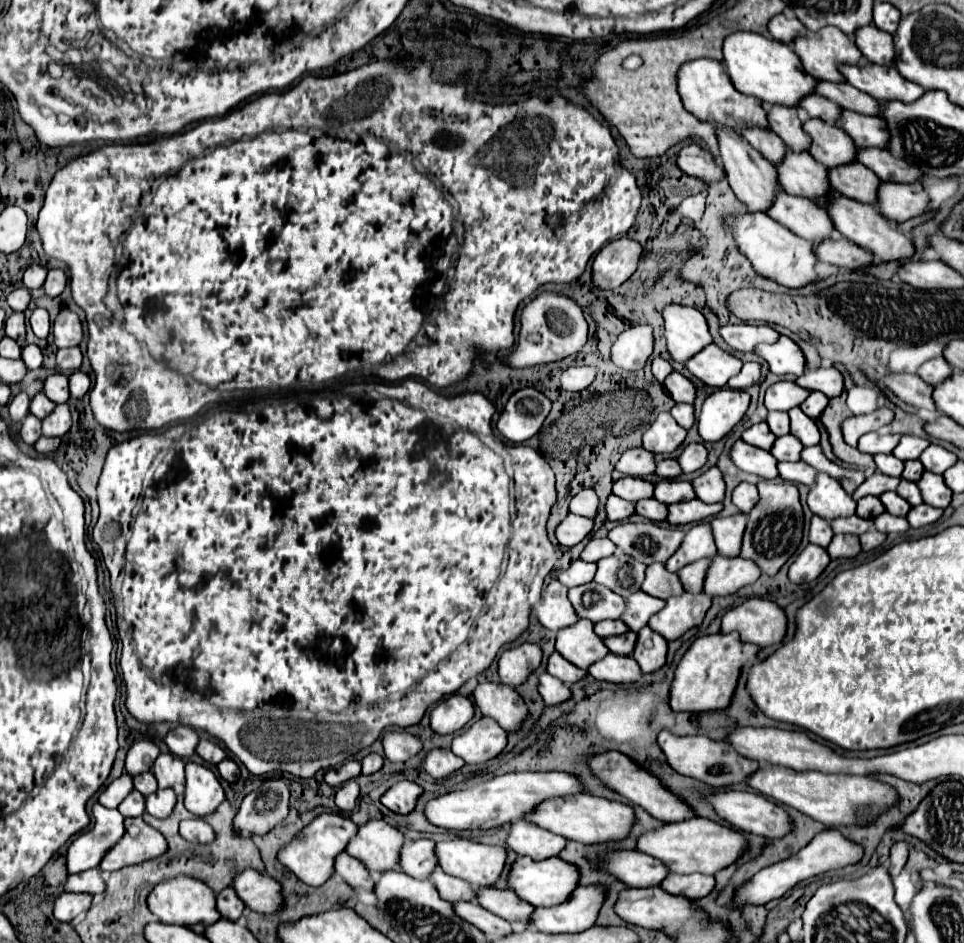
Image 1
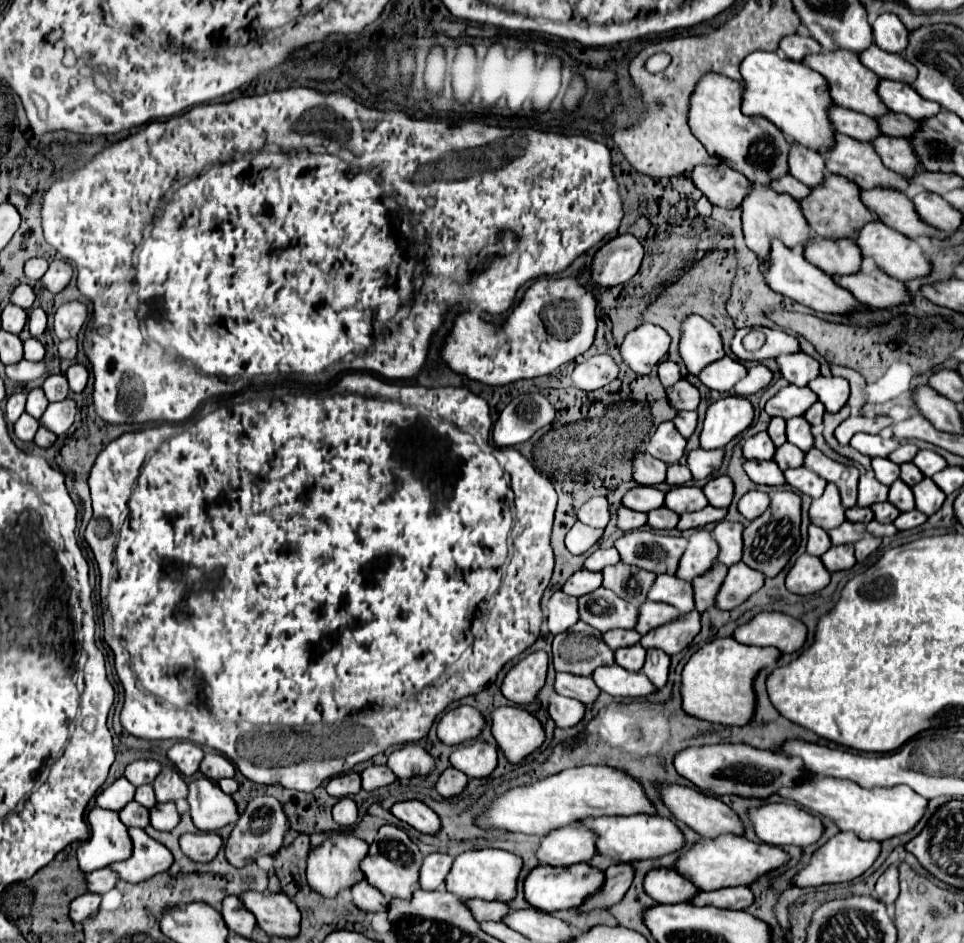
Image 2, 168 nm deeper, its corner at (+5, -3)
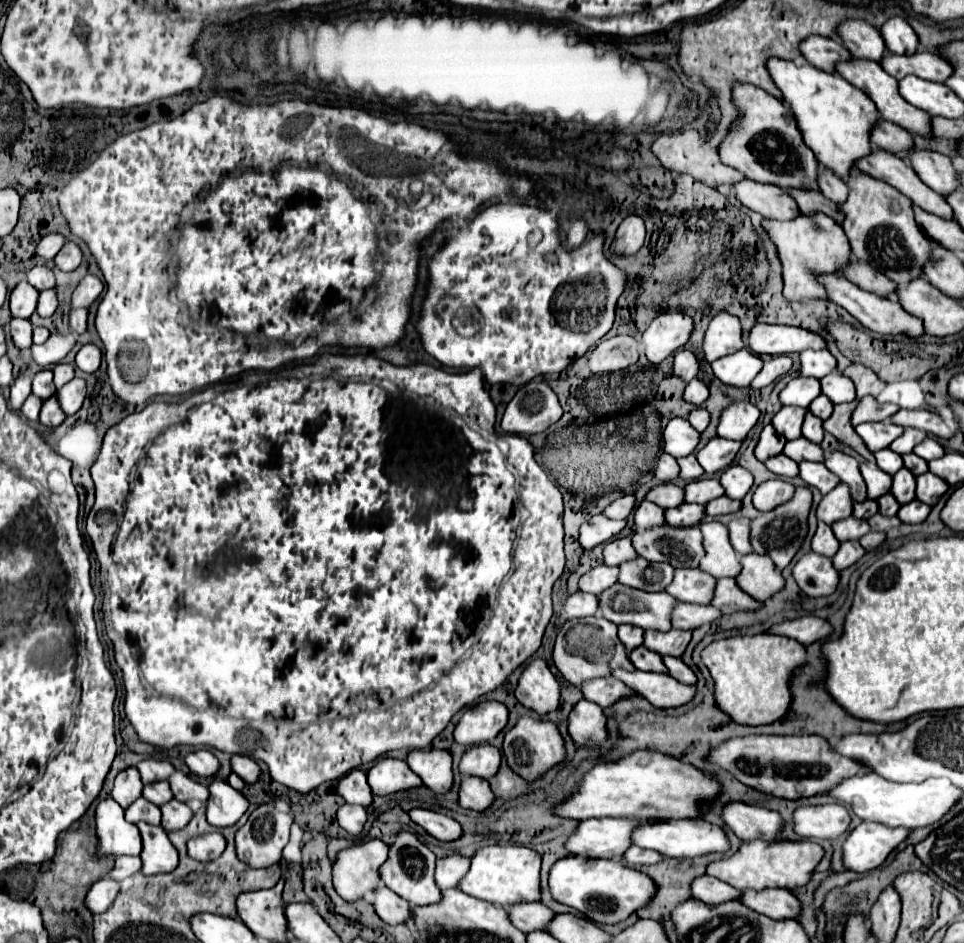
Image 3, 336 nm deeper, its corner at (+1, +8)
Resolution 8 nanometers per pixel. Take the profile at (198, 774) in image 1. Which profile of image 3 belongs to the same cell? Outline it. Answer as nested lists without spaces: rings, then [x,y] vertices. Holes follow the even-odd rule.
[[[212,777],[208,783],[210,797],[206,801],[206,817],[214,827],[230,827],[234,825],[248,809],[248,799],[232,789],[226,781]]]

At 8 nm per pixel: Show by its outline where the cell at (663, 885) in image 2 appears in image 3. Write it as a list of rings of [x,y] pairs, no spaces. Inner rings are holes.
[[[702,875],[702,877],[694,879],[694,883],[690,885],[690,891],[692,891],[694,899],[704,901],[708,905],[718,905],[718,903],[724,903],[724,901],[734,901],[740,895],[738,889],[734,889],[734,887],[722,883],[716,877],[710,877],[710,875]]]

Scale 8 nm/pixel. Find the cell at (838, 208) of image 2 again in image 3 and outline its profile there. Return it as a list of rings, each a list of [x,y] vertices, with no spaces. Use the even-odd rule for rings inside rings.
[[[856,167],[850,169],[846,185],[850,195],[846,203],[838,205],[838,209],[844,213],[842,229],[850,241],[852,255],[870,263],[896,285],[904,285],[910,279],[922,277],[922,265],[926,259],[930,259],[930,239],[914,221],[912,201],[894,187],[862,173]]]

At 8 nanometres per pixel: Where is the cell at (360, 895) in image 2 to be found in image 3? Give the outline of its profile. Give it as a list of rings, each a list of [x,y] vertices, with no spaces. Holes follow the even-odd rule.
[[[386,885],[374,889],[374,911],[382,921],[386,923],[402,923],[410,919],[410,905],[402,897],[398,897],[394,891],[390,891]]]

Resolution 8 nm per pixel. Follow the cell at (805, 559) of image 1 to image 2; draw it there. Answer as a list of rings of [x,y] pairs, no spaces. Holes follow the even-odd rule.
[[[802,554],[794,566],[790,568],[786,576],[786,588],[792,594],[810,596],[814,592],[820,592],[830,582],[830,572],[824,568],[820,558],[814,558],[810,554]]]

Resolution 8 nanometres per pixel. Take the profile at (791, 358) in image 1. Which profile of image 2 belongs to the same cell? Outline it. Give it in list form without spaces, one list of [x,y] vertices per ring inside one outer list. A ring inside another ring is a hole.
[[[806,352],[778,356],[778,364],[780,364],[782,376],[790,384],[796,384],[796,386],[808,386],[810,380],[814,380],[814,378],[820,376],[820,364],[818,364],[818,360],[814,360]]]

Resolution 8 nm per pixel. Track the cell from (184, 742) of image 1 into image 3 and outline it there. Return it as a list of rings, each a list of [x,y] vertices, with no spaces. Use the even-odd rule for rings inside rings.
[[[198,749],[198,751],[188,753],[184,757],[184,763],[198,777],[212,777],[212,775],[216,775],[216,771],[220,767],[218,759],[208,749]]]

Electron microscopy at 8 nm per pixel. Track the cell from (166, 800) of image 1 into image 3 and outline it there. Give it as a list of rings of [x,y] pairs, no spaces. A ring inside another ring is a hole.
[[[170,799],[160,809],[162,809],[162,827],[168,831],[182,829],[192,819],[190,807],[178,799]]]

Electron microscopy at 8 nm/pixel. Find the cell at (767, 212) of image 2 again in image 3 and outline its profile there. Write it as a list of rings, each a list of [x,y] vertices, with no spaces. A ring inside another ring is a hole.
[[[814,213],[814,215],[798,215],[790,221],[778,219],[762,219],[762,229],[768,233],[770,241],[776,247],[778,259],[782,263],[782,281],[784,281],[784,295],[790,301],[802,299],[826,299],[826,293],[820,283],[814,281],[814,273],[834,273],[840,269],[842,263],[850,259],[850,245],[848,239],[828,215]]]

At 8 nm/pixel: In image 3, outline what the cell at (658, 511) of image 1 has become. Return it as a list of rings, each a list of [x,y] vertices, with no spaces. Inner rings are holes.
[[[682,503],[678,507],[664,509],[664,519],[672,527],[690,527],[704,519],[704,507],[696,503]]]

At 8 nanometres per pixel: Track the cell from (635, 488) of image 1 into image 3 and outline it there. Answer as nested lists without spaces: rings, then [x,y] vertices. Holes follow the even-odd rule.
[[[660,483],[660,485],[654,485],[646,493],[646,499],[656,503],[658,507],[678,507],[684,501],[684,495],[682,495],[682,487],[678,487],[678,485]]]

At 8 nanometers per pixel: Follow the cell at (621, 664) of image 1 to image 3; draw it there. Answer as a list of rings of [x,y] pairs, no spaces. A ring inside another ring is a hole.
[[[618,669],[618,671],[612,671],[612,677],[626,683],[632,691],[636,691],[640,697],[648,699],[658,709],[684,705],[696,693],[696,689],[692,685],[682,685],[666,673]]]

